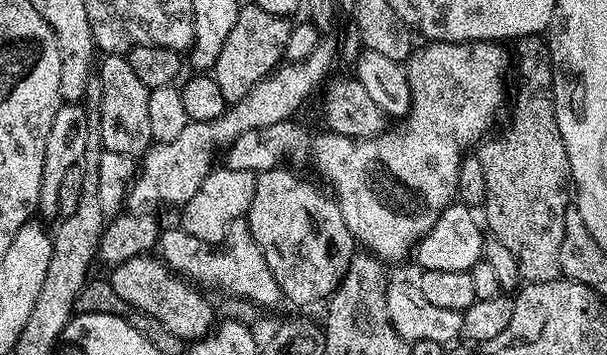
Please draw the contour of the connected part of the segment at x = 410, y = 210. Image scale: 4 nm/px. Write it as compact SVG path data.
M428 41L423 45L425 47L417 46L406 60L412 104L401 127L396 127L393 131L392 128L385 129L373 139L351 139L335 133L323 133L324 135L316 135L311 139L296 121L266 125L262 129L250 129L242 133L242 137L235 139L223 152L223 166L259 173L281 166L285 161L292 161L288 159L304 159L312 151L312 163L321 175L319 178L330 188L338 209L342 209L342 221L346 221L346 229L350 229L357 244L388 265L406 258L407 255L409 258L420 238L457 198L460 163L471 148L468 146L471 143L479 144L493 130L492 122L495 121L500 106L503 103L505 106L506 103L504 78L507 75L509 78L510 75L510 51L499 42Z

